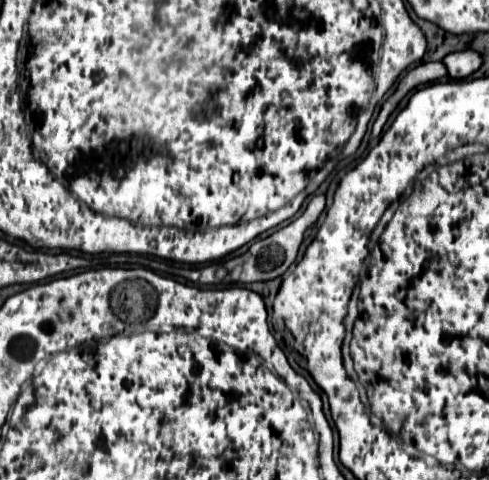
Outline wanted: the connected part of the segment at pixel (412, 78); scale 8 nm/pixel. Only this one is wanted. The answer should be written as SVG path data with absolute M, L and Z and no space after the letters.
M420 63L418 67L414 67L412 71L406 73L406 77L398 83L396 91L388 97L388 101L382 105L382 109L372 126L372 137L378 137L383 131L390 113L398 107L398 103L412 91L416 89L418 85L424 85L424 83L432 83L432 81L438 81L442 77L446 77L448 71L446 71L446 65L444 63Z

